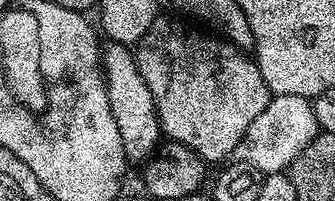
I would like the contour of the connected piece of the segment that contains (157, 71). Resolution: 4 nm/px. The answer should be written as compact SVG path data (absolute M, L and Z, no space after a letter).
M159 17L151 25L151 29L147 29L147 33L135 47L137 68L147 89L151 91L162 132L172 142L187 145L206 164L220 164L234 154L251 121L267 107L271 92L267 81L263 81L263 73L259 73L256 62L242 48L220 37L201 39L199 32L188 31L180 23L182 20L177 19Z

